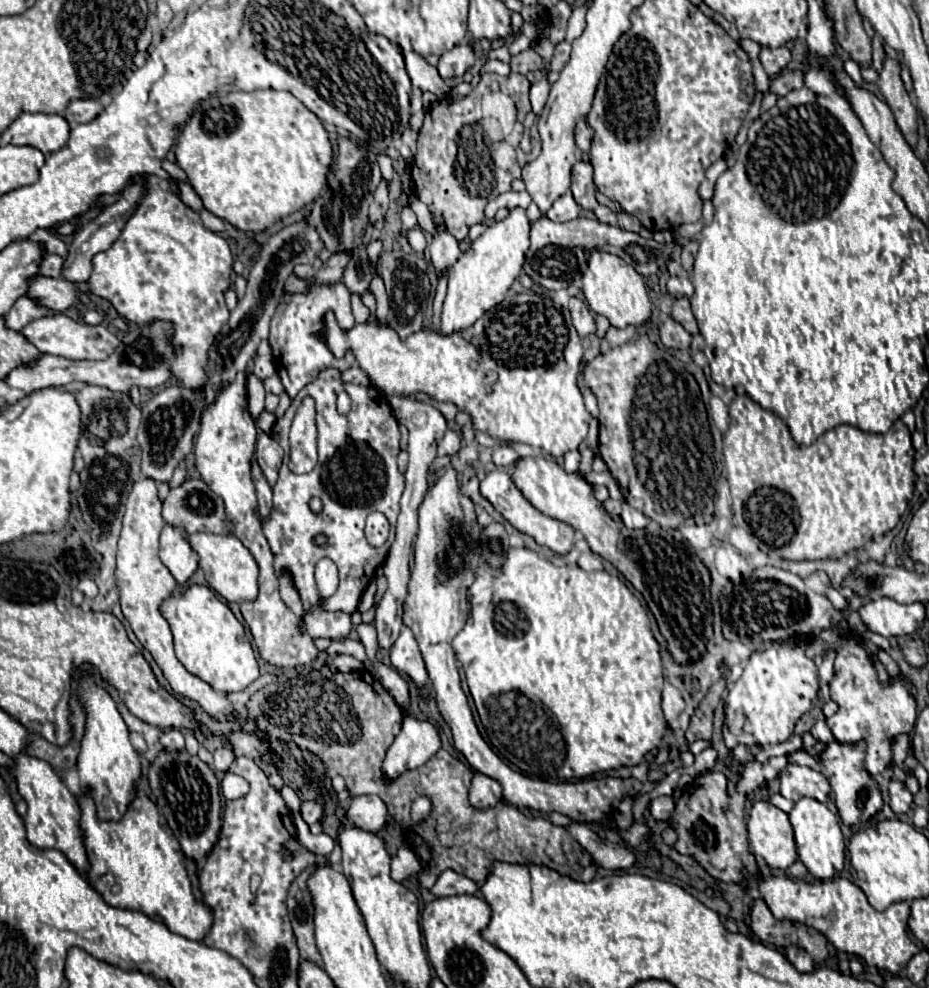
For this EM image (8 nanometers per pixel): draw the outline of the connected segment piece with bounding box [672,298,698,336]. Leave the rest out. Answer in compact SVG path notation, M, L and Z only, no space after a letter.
M678 298L674 302L674 308L672 308L672 318L678 320L692 336L698 334L698 324L696 324L696 318L692 314L692 308L690 308L690 300L688 298Z

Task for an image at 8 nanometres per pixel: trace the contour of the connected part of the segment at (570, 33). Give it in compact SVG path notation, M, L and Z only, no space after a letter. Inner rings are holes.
M586 4L572 8L572 16L570 16L568 28L566 28L566 42L576 40L584 32L584 26L586 26L584 16L586 16Z

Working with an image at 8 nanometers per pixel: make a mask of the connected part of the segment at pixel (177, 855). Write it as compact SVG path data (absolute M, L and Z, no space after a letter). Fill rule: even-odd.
M82 796L78 804L82 808L80 828L92 866L84 876L88 884L98 890L110 906L144 912L166 924L174 934L188 940L202 940L210 932L214 918L198 886L198 868L192 878L192 862L184 862L180 844L156 804L146 796L136 796L120 822L98 822L96 806L88 796Z

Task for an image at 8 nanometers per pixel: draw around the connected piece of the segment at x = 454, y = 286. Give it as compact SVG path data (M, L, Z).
M514 208L506 220L494 222L480 238L472 242L470 250L458 258L458 262L448 270L448 294L442 310L440 334L470 328L484 312L504 300L508 288L522 270L524 252L530 246L528 230L530 220L526 218L526 212L522 208Z

